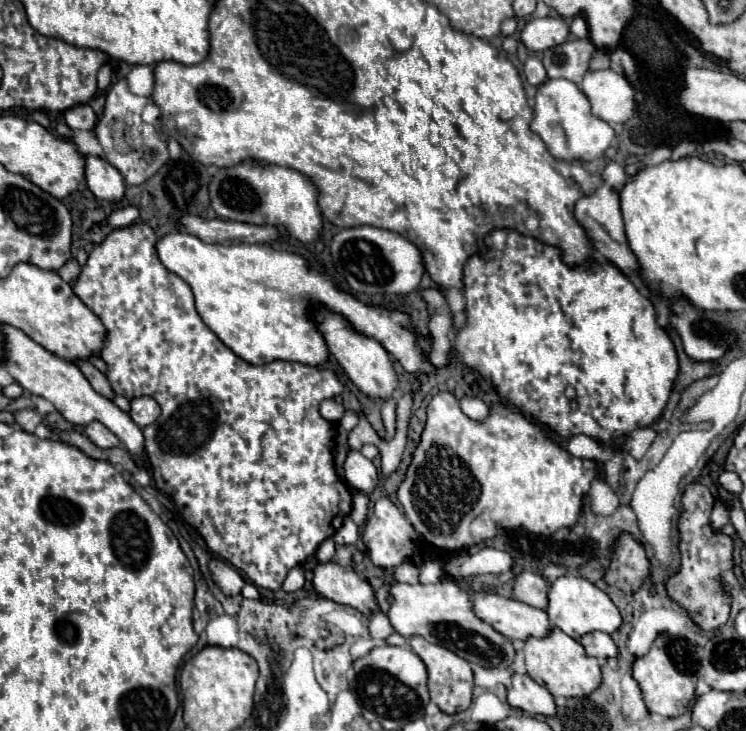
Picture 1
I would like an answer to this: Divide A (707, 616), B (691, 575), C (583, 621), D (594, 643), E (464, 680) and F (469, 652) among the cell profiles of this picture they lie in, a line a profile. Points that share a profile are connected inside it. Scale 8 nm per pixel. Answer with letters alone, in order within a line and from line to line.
A B
C
D
E
F

